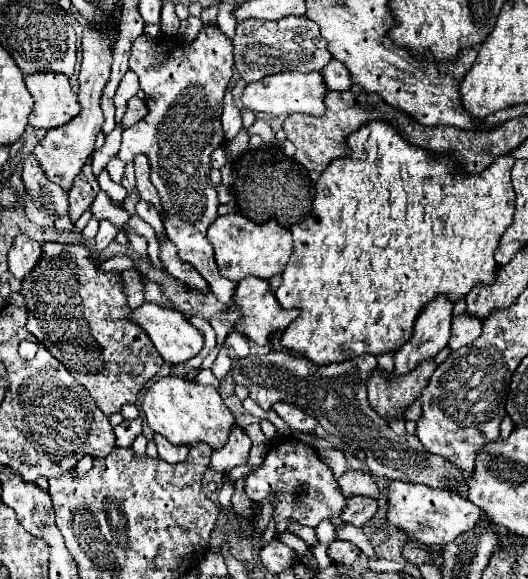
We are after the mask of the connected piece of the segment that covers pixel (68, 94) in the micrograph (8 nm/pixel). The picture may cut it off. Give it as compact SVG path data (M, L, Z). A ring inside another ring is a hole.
M38 72L26 76L26 88L34 98L34 110L28 116L32 128L58 128L80 112L78 98L64 74Z

